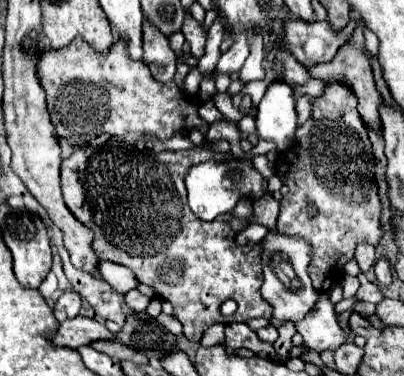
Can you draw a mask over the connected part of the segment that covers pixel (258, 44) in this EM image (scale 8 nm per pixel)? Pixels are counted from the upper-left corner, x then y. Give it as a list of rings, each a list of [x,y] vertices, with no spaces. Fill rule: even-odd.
[[[252,29],[250,33],[250,55],[240,69],[240,79],[248,83],[250,79],[264,79],[264,31],[262,29]]]

